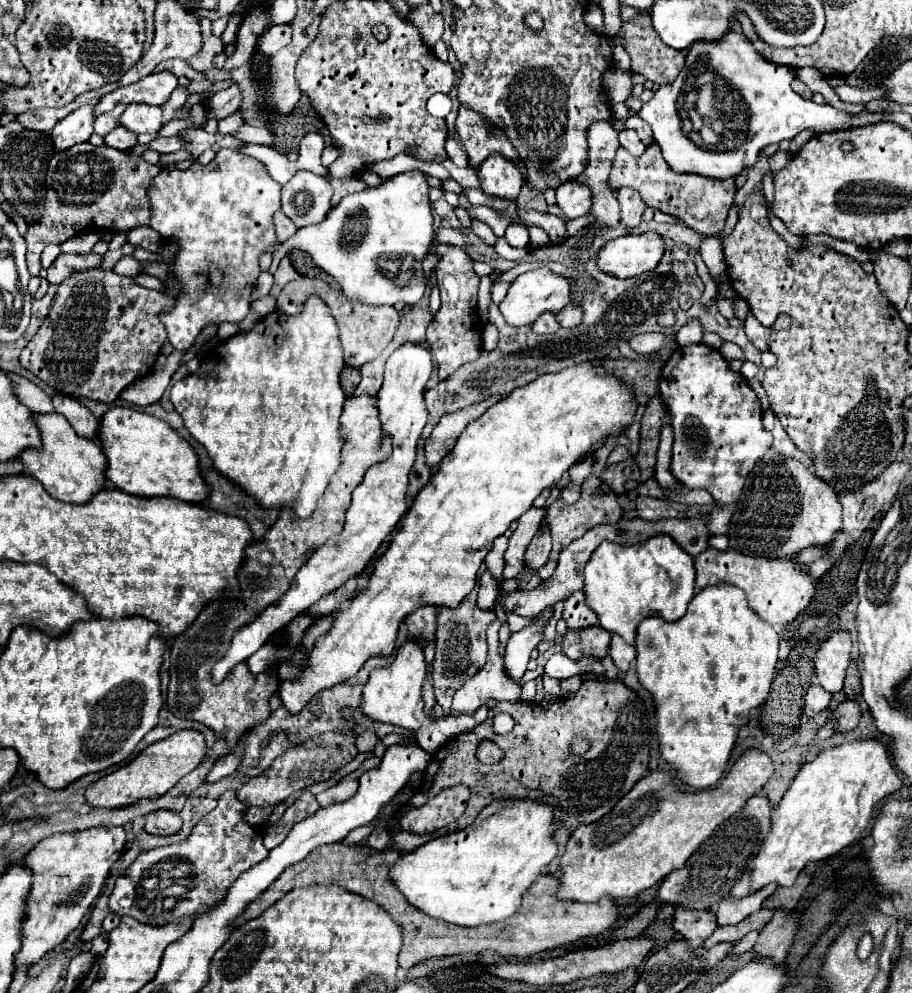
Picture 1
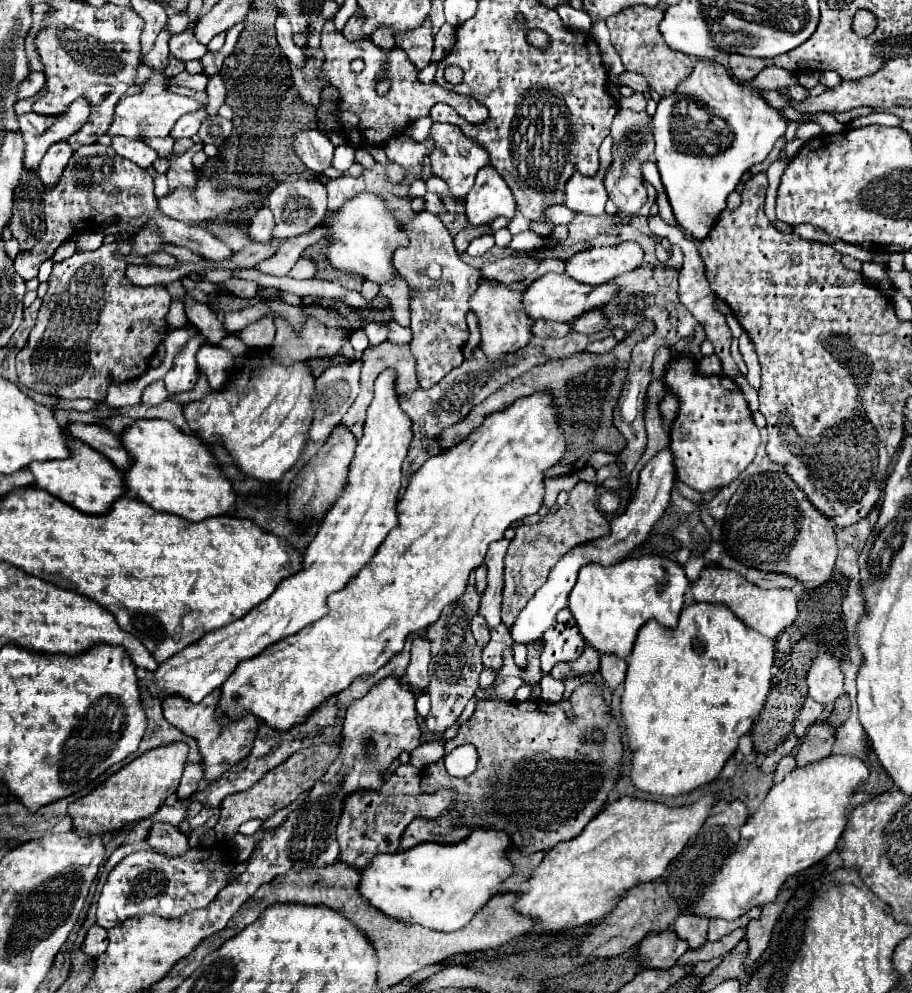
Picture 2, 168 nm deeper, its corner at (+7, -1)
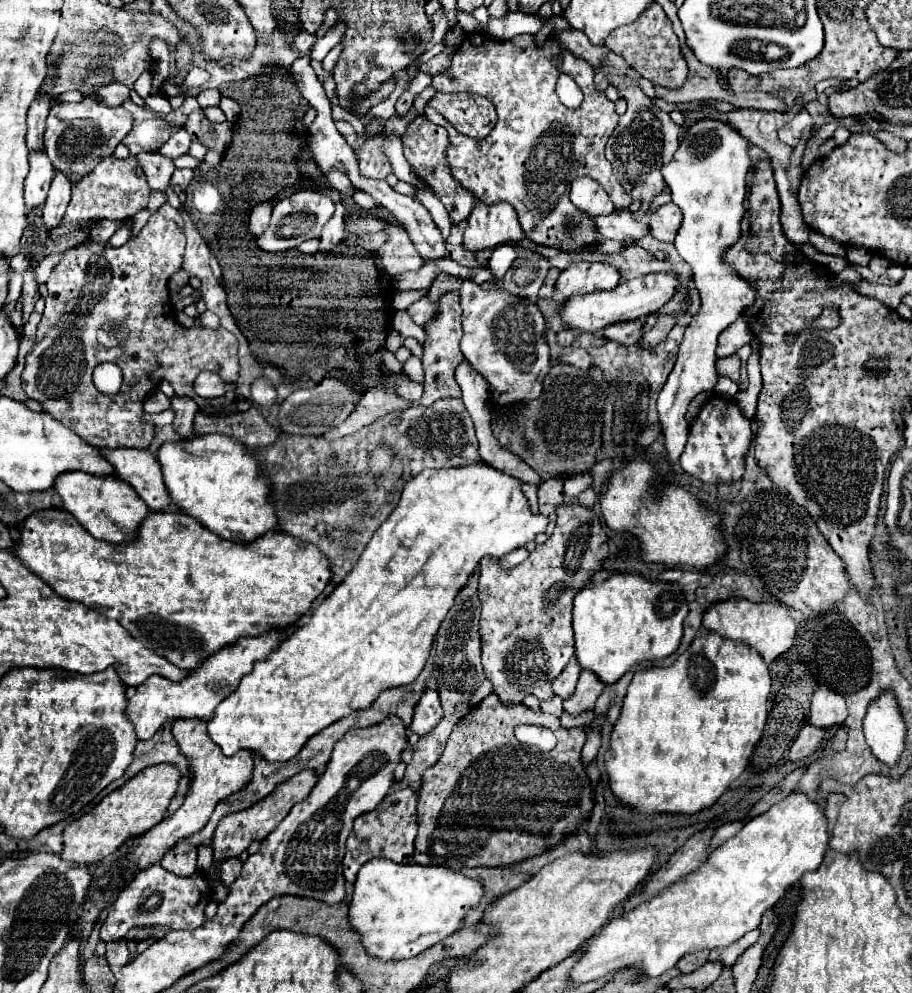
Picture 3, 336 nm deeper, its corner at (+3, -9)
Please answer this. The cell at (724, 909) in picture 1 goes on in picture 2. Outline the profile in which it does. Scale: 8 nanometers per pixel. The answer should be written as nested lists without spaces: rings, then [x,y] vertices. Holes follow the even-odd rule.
[[[754,907],[754,911],[748,911],[746,915],[742,915],[742,919],[734,919],[734,921],[724,921],[724,919],[716,919],[710,923],[710,929],[708,929],[708,941],[720,941],[724,935],[740,929],[740,927],[746,927],[748,921],[752,919],[758,919],[760,917],[760,907]]]

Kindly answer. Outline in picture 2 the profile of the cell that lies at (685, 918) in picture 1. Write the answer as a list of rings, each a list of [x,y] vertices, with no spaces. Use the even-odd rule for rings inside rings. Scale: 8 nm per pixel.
[[[674,931],[650,933],[636,953],[642,969],[670,969],[688,951],[688,943],[678,939]]]

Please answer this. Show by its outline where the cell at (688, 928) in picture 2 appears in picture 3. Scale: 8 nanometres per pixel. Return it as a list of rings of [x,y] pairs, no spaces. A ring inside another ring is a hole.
[[[708,949],[684,955],[684,957],[678,961],[678,965],[676,965],[676,967],[678,967],[682,973],[692,973],[694,969],[702,967],[706,961],[708,961]]]

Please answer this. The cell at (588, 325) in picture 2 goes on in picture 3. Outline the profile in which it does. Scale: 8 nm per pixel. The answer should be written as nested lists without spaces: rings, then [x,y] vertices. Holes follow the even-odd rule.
[[[636,319],[634,323],[616,323],[616,325],[604,327],[602,329],[602,335],[606,339],[616,341],[616,343],[622,343],[622,345],[634,345],[634,343],[638,343],[642,323],[644,323],[642,319]]]

